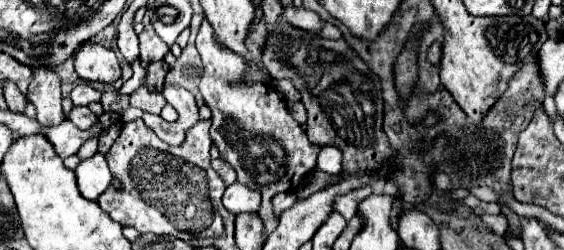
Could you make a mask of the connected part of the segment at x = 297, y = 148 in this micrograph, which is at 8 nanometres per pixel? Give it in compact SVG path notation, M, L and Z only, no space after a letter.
M203 20L197 34L197 50L205 68L199 82L199 92L213 112L213 144L219 148L221 158L237 172L237 180L261 192L263 204L257 214L263 220L267 234L271 234L277 226L271 206L273 196L279 192L289 192L295 184L295 178L301 178L303 182L315 170L315 160L321 146L307 140L307 134L299 122L293 120L287 104L271 84L239 84L239 76L245 72L245 62L235 52L215 44L213 28L207 24L207 20Z

